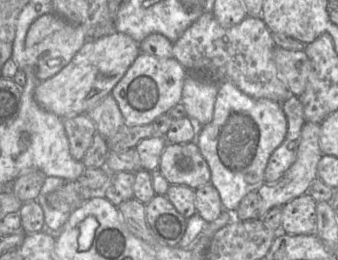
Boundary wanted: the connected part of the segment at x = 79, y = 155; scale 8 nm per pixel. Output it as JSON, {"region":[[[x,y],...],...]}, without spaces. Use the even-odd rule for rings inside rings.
{"region":[[[79,114],[63,120],[69,141],[69,150],[75,160],[81,161],[97,134],[94,122],[87,114]]]}

